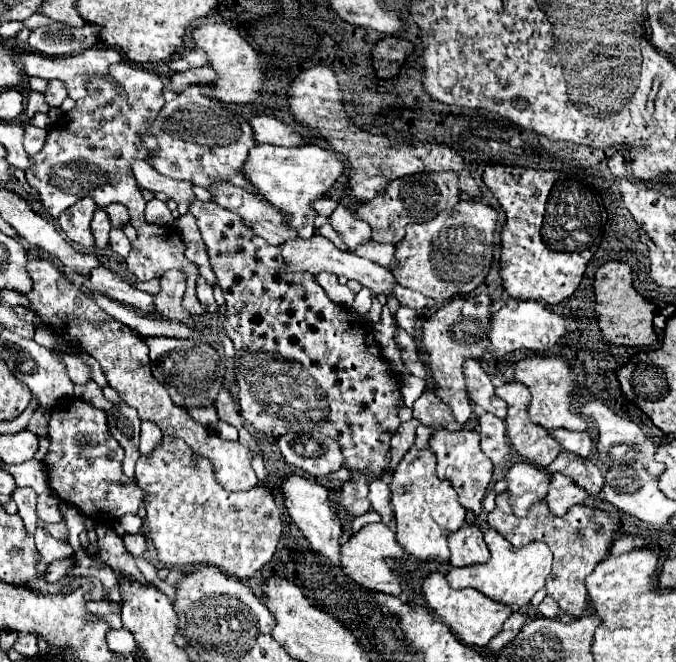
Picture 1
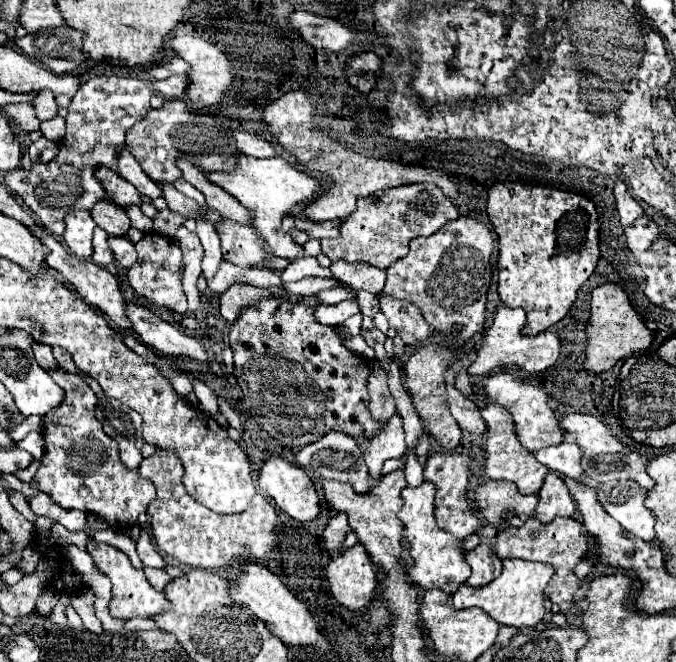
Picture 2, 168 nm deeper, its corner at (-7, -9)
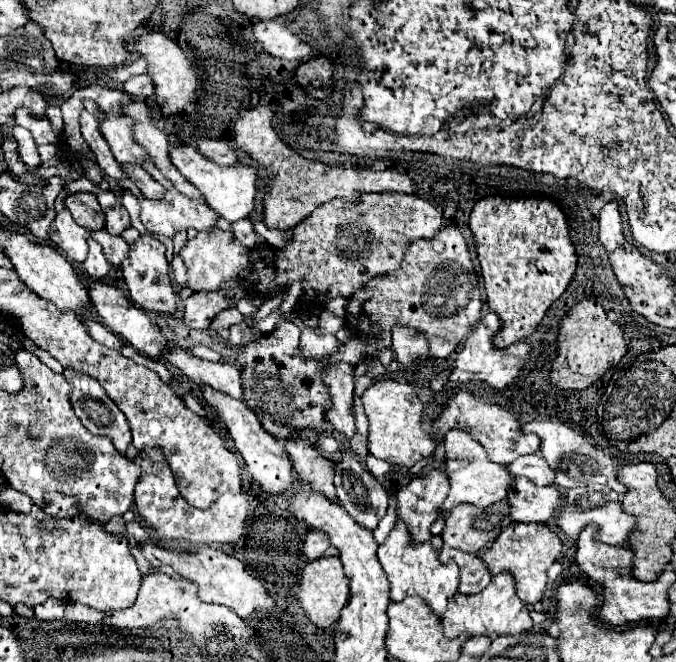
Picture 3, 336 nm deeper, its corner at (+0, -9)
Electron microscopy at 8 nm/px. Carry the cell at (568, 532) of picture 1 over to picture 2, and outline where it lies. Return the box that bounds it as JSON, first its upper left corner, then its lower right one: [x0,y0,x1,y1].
[495,518,587,612]

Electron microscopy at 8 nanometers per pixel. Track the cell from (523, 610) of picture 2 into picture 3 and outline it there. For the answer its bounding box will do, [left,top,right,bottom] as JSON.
[442,572,532,638]

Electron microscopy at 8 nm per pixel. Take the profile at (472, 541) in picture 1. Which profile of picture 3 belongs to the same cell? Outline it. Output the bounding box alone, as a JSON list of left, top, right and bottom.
[438,546,492,594]

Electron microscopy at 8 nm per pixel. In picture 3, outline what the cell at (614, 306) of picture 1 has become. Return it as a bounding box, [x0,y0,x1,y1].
[550,300,626,390]

